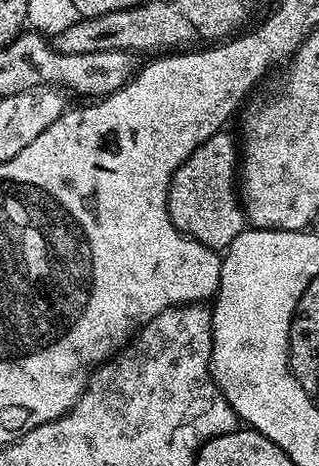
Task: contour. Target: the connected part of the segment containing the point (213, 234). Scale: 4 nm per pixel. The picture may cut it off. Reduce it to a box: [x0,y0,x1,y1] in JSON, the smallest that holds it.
[168,129,246,253]

